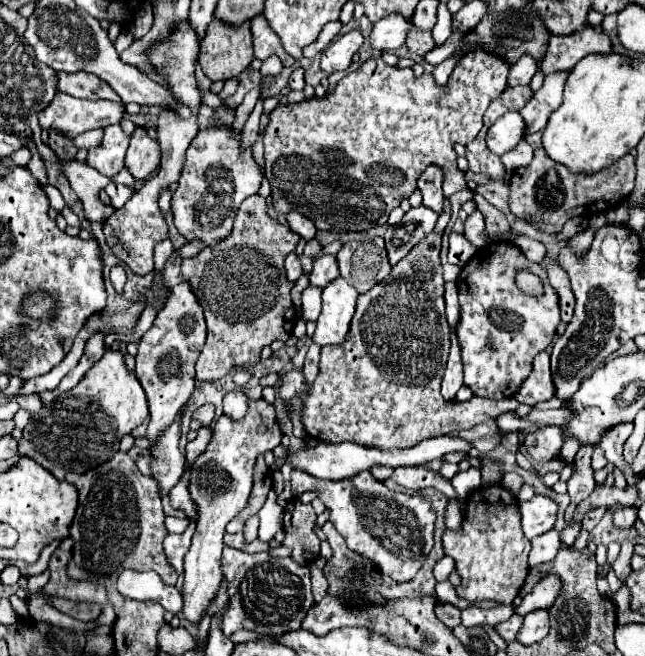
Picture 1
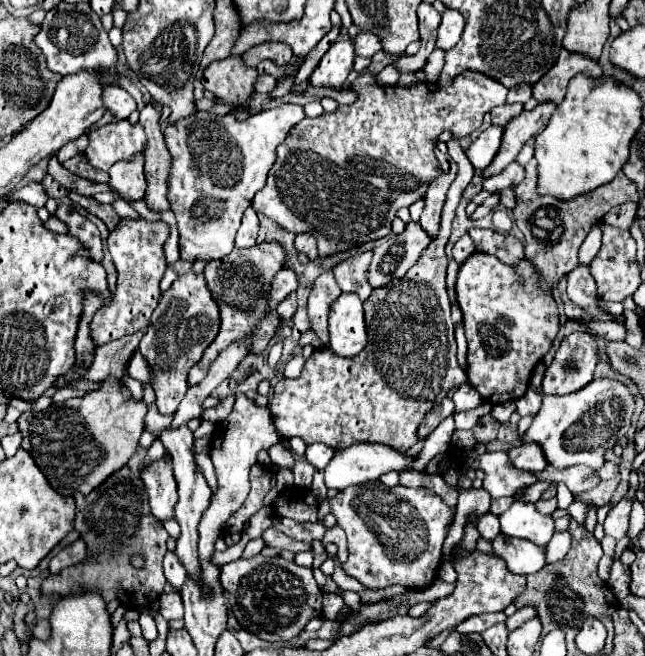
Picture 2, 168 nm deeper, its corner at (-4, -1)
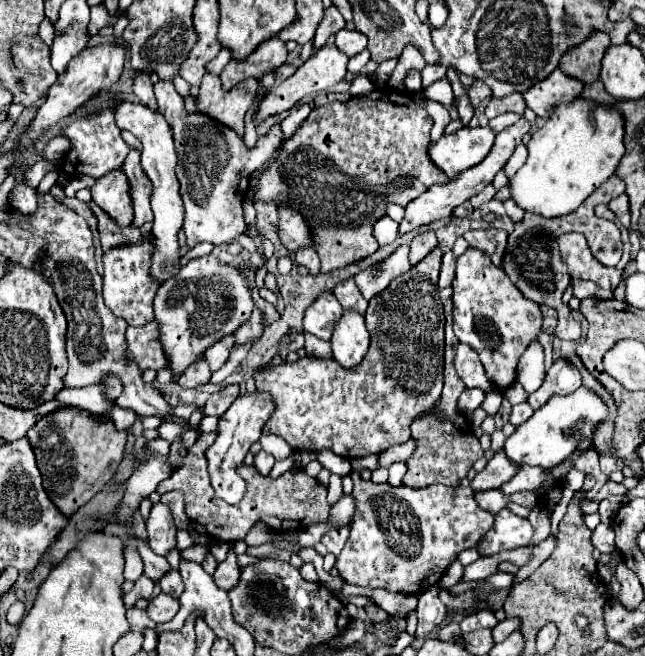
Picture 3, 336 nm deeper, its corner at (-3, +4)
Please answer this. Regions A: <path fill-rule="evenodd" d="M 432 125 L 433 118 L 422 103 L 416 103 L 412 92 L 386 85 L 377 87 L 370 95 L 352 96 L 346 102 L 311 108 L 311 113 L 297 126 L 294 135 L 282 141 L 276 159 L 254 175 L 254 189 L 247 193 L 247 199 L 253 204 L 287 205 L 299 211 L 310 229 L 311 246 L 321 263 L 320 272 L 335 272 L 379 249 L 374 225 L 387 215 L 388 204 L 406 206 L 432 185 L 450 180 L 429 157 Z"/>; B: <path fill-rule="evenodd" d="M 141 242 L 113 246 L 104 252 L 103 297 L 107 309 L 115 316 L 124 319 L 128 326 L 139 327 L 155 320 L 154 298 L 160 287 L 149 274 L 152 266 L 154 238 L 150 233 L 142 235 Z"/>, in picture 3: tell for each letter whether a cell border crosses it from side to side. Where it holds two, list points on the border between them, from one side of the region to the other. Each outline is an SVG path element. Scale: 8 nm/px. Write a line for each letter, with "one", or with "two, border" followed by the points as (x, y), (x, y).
A: one
B: one

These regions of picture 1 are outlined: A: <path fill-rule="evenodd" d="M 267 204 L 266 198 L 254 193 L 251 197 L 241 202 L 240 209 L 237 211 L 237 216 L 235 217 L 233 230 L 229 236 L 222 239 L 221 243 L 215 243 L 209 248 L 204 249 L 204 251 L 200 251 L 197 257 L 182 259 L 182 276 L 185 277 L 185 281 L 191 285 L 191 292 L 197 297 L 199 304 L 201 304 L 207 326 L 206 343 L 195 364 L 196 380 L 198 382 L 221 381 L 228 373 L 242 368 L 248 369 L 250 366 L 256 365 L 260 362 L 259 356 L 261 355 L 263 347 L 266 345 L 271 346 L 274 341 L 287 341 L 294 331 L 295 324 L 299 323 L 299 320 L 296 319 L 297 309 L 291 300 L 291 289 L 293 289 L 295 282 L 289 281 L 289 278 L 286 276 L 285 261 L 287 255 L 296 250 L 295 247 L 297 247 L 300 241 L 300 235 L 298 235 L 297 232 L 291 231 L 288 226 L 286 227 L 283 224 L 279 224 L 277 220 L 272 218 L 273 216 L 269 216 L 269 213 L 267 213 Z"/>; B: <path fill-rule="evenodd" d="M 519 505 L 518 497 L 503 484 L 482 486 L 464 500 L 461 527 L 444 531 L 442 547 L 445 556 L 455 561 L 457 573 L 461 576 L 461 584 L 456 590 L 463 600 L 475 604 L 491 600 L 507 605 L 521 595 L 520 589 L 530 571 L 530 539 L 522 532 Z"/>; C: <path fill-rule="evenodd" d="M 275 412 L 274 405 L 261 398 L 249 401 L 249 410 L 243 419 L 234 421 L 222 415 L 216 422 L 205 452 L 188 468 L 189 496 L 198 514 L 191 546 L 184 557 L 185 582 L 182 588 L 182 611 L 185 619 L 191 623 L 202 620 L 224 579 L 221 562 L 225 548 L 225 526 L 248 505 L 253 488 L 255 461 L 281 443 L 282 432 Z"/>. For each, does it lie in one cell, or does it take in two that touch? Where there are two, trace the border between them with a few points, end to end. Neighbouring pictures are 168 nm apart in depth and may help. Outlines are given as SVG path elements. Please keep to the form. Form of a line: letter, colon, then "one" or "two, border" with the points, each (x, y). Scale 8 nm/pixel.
A: one
B: one
C: one

